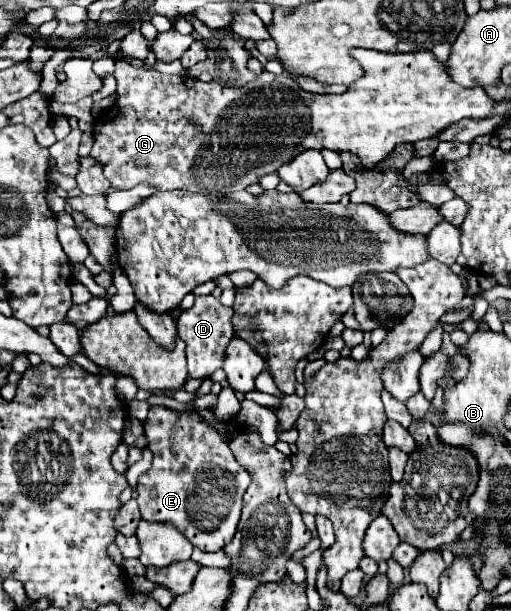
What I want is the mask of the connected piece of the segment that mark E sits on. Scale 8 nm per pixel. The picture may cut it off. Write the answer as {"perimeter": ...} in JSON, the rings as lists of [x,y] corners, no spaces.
{"perimeter":[[[153,405],[145,421],[145,435],[153,451],[153,465],[139,477],[137,503],[145,521],[175,525],[195,547],[203,551],[223,549],[235,535],[243,493],[251,475],[235,459],[223,435],[209,427],[197,411],[173,411]]]}

